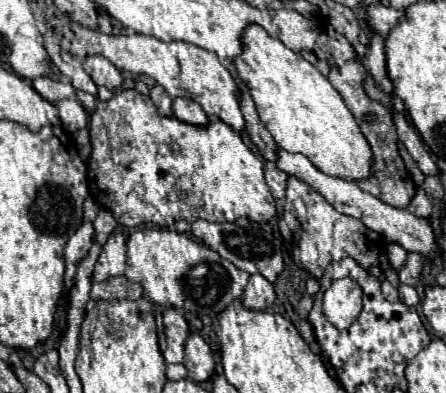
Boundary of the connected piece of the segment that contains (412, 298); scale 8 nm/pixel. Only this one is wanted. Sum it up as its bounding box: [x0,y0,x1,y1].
[399,284,419,306]

